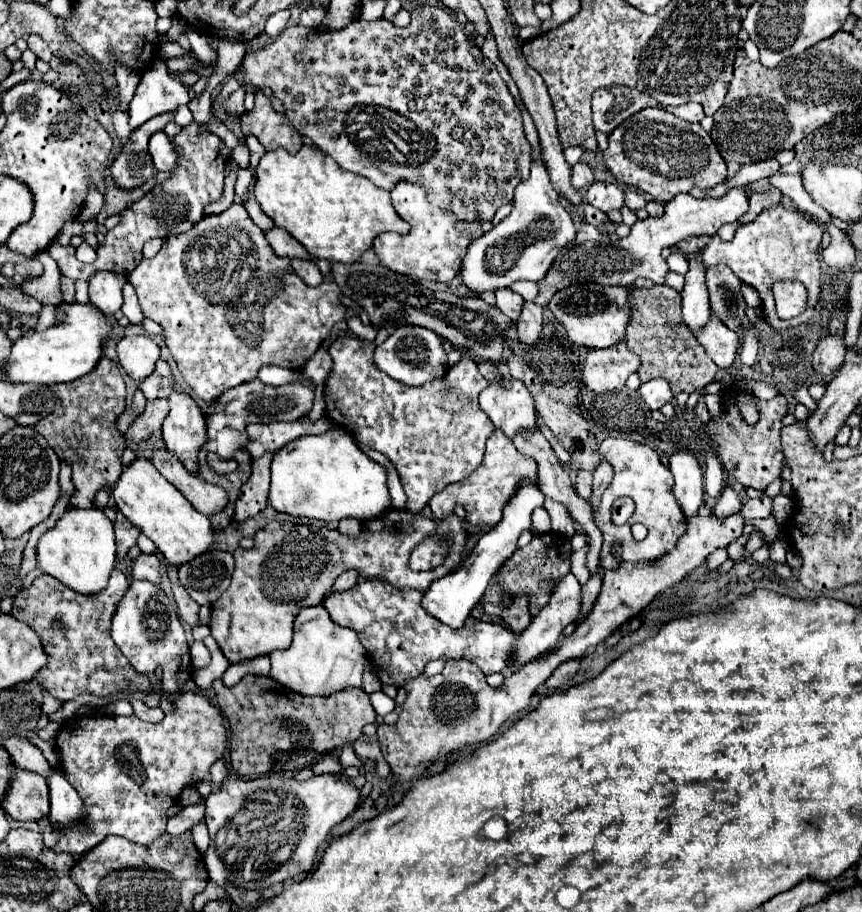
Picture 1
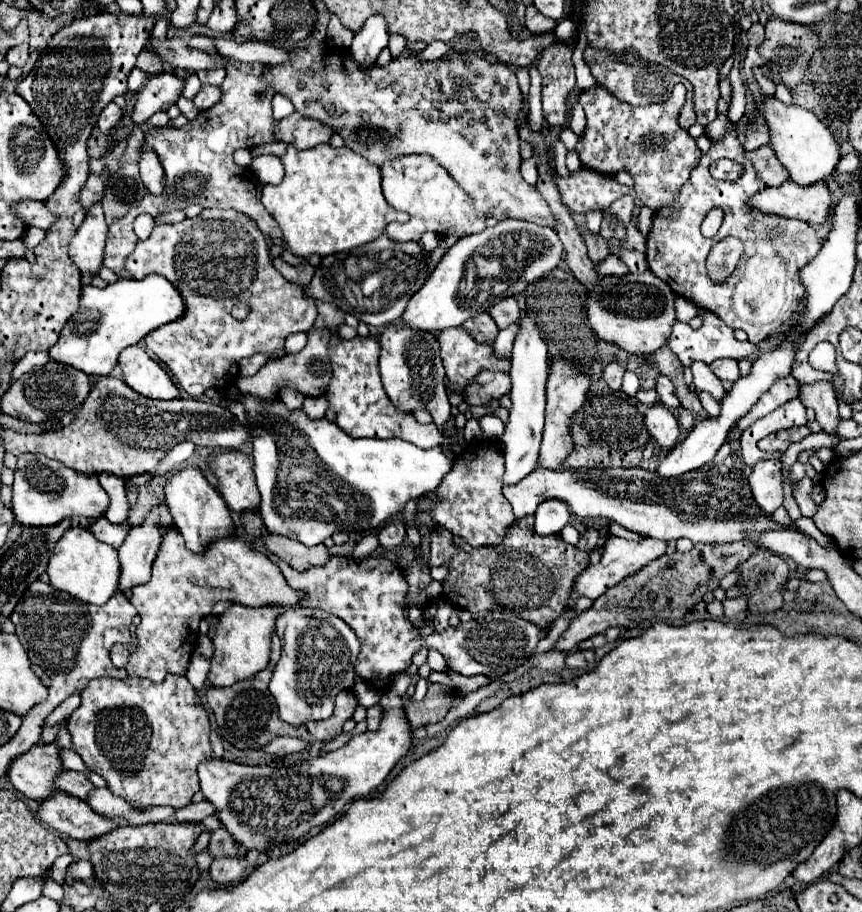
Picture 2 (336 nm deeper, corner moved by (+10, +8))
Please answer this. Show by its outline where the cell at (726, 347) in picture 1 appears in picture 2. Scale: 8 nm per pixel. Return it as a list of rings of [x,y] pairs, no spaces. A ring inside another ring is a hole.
[[[718,359],[714,363],[710,363],[710,369],[714,371],[714,375],[718,379],[726,379],[726,381],[736,381],[740,377],[738,371],[738,361],[736,359]]]

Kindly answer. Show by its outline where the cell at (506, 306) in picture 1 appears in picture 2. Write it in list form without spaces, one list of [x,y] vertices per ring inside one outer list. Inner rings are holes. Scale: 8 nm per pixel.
[[[502,299],[502,303],[496,303],[494,307],[490,307],[488,313],[492,315],[492,319],[496,321],[496,325],[500,329],[504,329],[510,323],[514,323],[514,321],[520,319],[520,311],[518,311],[516,299]]]

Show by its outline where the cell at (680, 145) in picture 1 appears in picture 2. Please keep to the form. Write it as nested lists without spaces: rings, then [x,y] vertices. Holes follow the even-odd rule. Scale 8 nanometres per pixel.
[[[678,83],[666,101],[646,107],[622,103],[602,87],[582,91],[578,101],[586,113],[586,131],[576,145],[582,163],[602,175],[628,171],[634,179],[638,199],[652,211],[658,211],[674,201],[678,187],[686,183],[690,171],[698,165],[702,155],[696,139],[678,125],[678,115],[686,101],[686,87]]]

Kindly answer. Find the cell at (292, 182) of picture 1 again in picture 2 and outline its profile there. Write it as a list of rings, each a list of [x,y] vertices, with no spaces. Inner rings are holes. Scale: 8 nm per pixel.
[[[288,145],[286,153],[280,157],[284,165],[284,179],[278,185],[264,185],[262,189],[262,203],[266,211],[278,221],[284,247],[296,257],[310,257],[312,253],[318,255],[332,255],[338,251],[352,251],[356,247],[362,247],[374,239],[378,239],[384,231],[384,227],[392,221],[406,223],[408,215],[402,211],[396,211],[390,207],[382,195],[382,179],[380,169],[372,163],[368,163],[364,157],[356,155],[354,151],[346,151],[346,147],[334,149],[330,145],[316,145],[312,149],[300,151],[292,145]]]

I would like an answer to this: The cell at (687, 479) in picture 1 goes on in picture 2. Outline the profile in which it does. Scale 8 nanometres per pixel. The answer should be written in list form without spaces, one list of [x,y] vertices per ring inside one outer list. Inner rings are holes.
[[[652,405],[646,411],[644,421],[646,421],[650,437],[654,439],[654,443],[660,449],[664,449],[664,451],[674,449],[674,445],[678,443],[678,437],[680,437],[680,427],[678,427],[678,421],[670,409]]]

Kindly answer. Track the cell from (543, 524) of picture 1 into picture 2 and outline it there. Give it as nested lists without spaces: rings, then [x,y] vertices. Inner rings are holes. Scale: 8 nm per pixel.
[[[548,499],[536,509],[534,517],[536,517],[534,529],[538,535],[554,535],[554,533],[560,533],[564,525],[568,525],[570,511],[564,501]]]

